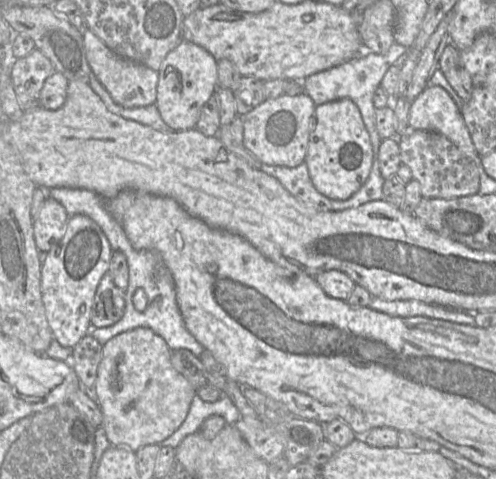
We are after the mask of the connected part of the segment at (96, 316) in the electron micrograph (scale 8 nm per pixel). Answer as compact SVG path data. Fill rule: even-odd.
M107 272L100 280L91 309L91 328L108 327L118 322L125 310L125 291L119 289Z

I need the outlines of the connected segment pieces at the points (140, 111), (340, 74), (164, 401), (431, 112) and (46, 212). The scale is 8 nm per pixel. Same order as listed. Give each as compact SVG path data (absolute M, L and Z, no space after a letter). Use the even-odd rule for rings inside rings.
M92 72L88 78L88 82L90 87L101 98L110 112L122 116L123 118L148 125L162 132L172 131L171 128L163 121L155 103L148 106L125 108L117 104L112 99L109 92Z
M396 42L385 54L376 54L364 50L361 54L338 66L308 76L302 81L304 91L311 97L316 106L343 98L351 99L359 108L364 125L369 133L373 156L378 156L382 139L376 127L376 108L373 104L373 96L376 89L381 87L382 79L388 69L393 64L401 62L407 51L408 48Z
M137 327L109 339L102 347L102 357L92 388L102 415L102 427L111 446L125 447L133 452L139 448L159 444L172 435L185 420L195 388L172 365L171 349L166 341L146 327Z
M428 86L412 102L409 126L444 135L476 165L480 162L461 111L441 86Z
M47 197L33 219L34 239L37 249L47 253L63 237L70 215L65 207Z

